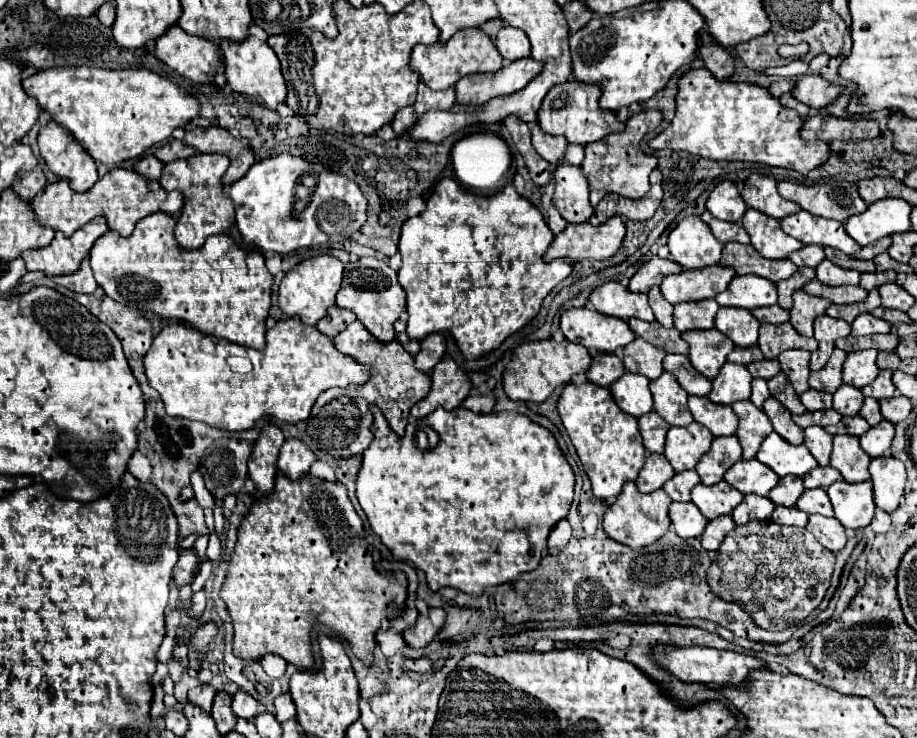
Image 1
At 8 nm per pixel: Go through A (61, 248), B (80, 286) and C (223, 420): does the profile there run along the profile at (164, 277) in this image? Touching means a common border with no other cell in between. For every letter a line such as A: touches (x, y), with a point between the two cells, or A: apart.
A: touches (95, 242)
B: touches (92, 272)
C: touches (220, 337)

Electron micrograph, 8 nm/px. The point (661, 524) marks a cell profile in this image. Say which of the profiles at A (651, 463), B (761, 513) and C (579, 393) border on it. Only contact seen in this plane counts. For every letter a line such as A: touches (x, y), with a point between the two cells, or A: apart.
A: touches (644, 492)
B: apart
C: touches (622, 488)

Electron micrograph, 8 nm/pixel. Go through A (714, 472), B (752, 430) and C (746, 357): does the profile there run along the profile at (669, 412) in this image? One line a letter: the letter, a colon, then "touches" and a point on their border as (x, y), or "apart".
A: apart
B: apart
C: apart

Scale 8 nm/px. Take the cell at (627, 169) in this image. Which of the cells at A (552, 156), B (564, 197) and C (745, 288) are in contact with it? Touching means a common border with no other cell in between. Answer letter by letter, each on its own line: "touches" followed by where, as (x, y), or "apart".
A: apart
B: touches (584, 177)
C: apart

